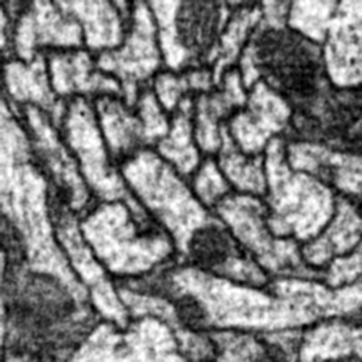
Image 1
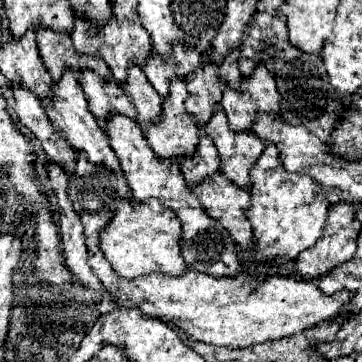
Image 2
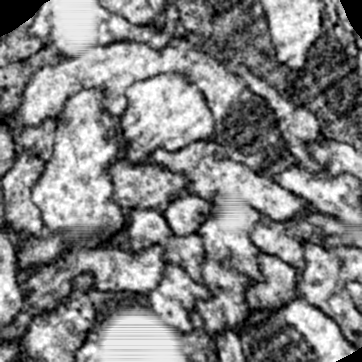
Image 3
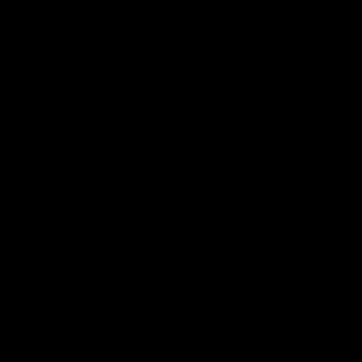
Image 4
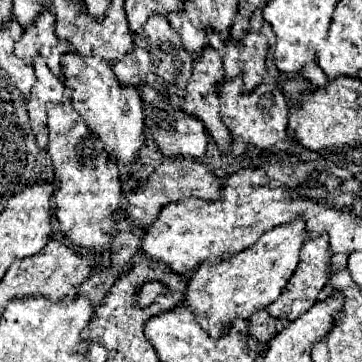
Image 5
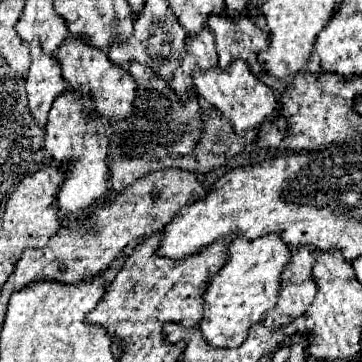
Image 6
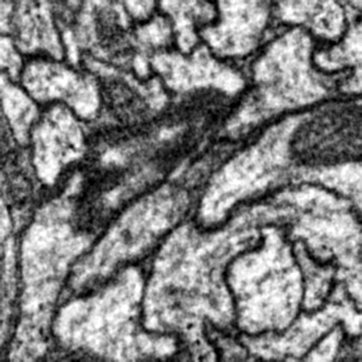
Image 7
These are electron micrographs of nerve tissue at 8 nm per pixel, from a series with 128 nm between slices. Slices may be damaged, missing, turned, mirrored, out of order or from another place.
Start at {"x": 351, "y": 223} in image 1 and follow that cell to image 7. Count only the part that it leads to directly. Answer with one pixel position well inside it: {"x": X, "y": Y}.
{"x": 318, "y": 277}

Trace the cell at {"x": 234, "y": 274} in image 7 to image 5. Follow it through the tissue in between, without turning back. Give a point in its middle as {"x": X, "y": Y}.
{"x": 224, "y": 291}

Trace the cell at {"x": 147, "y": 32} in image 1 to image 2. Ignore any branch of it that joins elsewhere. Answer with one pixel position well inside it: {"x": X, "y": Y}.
{"x": 124, "y": 42}

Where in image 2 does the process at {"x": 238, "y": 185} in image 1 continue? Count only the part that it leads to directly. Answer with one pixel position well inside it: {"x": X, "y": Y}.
{"x": 239, "y": 152}

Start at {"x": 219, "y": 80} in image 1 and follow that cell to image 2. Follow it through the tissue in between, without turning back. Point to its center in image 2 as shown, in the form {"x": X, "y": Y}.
{"x": 241, "y": 8}

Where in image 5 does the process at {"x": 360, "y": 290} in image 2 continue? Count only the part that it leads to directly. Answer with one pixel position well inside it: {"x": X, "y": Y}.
{"x": 288, "y": 356}

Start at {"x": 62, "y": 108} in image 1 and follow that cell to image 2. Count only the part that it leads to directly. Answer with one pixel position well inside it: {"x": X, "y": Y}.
{"x": 20, "y": 62}

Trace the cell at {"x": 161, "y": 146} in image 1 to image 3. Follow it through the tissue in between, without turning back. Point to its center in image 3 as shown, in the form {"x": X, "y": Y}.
{"x": 224, "y": 233}

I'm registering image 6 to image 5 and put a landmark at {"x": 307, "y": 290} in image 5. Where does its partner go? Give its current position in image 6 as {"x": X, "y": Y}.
{"x": 307, "y": 290}

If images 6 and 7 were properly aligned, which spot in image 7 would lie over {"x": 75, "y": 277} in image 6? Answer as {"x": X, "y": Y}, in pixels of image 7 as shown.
{"x": 105, "y": 302}

